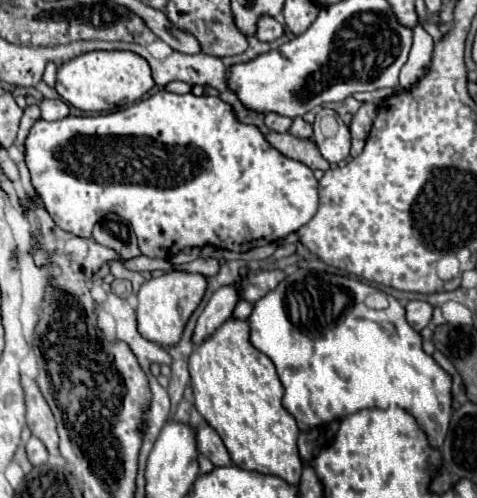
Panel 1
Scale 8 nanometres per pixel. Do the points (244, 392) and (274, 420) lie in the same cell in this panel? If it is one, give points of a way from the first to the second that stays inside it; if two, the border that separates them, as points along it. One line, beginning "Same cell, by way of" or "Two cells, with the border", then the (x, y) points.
Same cell, by way of (260, 406)

